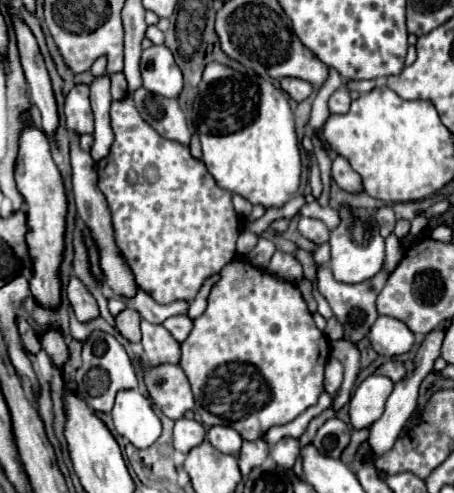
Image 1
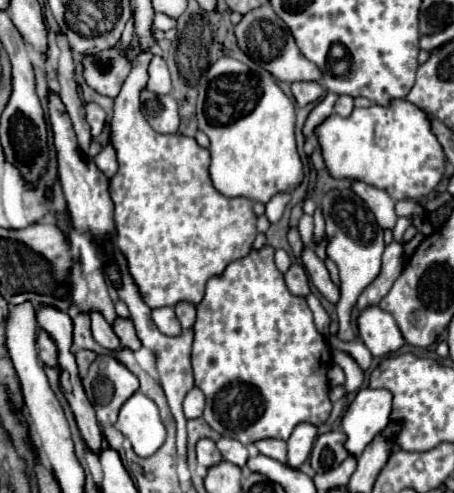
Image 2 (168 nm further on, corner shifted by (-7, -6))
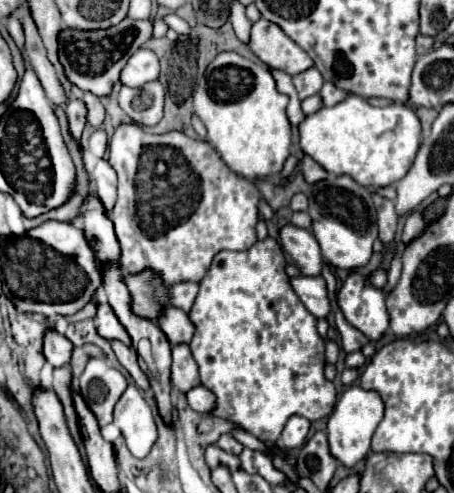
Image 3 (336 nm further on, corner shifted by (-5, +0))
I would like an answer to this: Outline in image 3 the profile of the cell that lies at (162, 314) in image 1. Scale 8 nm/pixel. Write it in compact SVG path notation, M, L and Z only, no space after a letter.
M167 303L157 319L157 325L161 327L161 331L167 335L169 343L171 345L177 345L177 343L189 343L191 337L193 337L193 323L189 321L187 313L173 307L171 303Z

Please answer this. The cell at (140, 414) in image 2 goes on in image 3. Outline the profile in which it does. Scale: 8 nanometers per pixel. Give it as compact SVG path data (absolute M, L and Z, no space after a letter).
M131 383L115 405L113 423L121 429L129 451L143 459L157 441L157 425L143 393Z

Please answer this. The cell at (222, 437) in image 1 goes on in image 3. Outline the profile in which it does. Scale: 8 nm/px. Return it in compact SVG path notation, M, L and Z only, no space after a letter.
M221 435L219 441L217 441L217 445L219 445L223 451L233 453L233 455L239 455L241 449L243 449L243 445L241 445L233 435Z

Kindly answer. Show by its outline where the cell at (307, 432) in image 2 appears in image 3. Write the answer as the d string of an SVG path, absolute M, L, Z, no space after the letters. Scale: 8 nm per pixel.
M293 415L293 417L287 421L287 425L285 425L283 433L281 433L281 441L283 441L285 449L293 451L293 449L301 447L301 445L305 443L305 439L307 439L309 427L311 427L311 423L309 423L305 417Z

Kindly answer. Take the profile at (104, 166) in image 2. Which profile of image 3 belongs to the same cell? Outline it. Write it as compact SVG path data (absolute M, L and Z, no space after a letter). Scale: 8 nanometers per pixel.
M99 159L91 175L97 183L99 199L103 201L105 209L111 211L115 205L115 197L117 197L117 173L115 173L115 169L109 165L109 161Z

